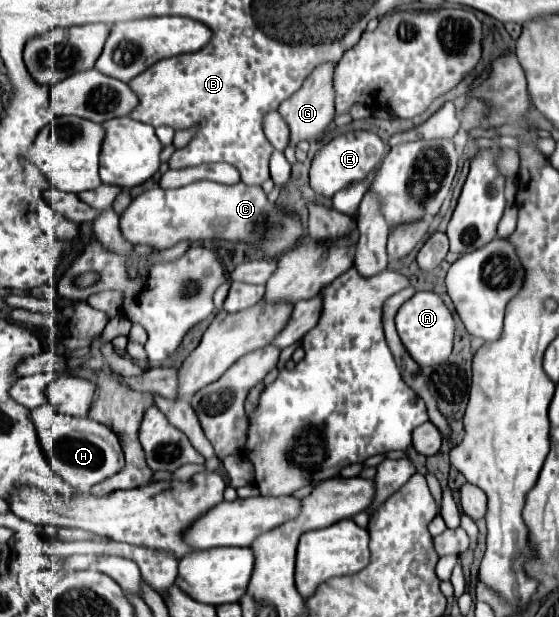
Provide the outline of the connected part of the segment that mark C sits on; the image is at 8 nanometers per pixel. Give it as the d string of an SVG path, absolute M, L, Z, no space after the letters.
M209 180L173 190L163 190L157 186L139 194L119 216L119 228L127 242L149 244L157 250L171 248L179 240L221 238L261 246L261 250L265 250L269 256L279 256L303 236L301 220L295 216L285 216L275 204L269 204L261 186L245 186L243 182L225 186Z

